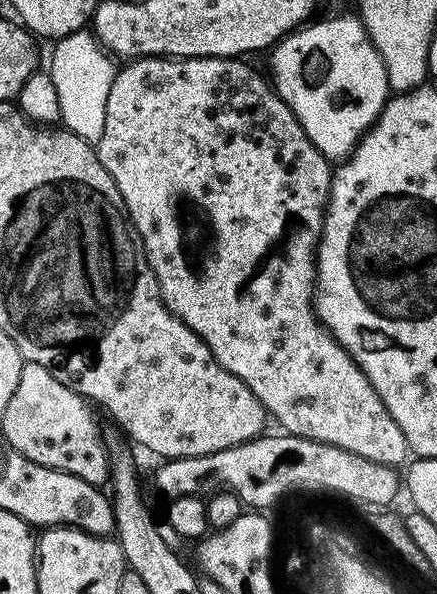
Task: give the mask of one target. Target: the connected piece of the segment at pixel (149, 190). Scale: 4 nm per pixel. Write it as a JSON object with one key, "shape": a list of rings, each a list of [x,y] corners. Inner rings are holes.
{"shape":[[[150,57],[147,59],[135,59],[124,64],[125,67],[116,72],[111,81],[111,93],[107,93],[107,117],[103,121],[103,137],[99,137],[99,141],[95,145],[95,150],[99,161],[103,165],[103,169],[107,169],[107,173],[111,173],[111,177],[115,181],[115,185],[119,189],[119,193],[123,197],[123,201],[129,210],[131,221],[135,225],[135,229],[139,233],[139,237],[145,246],[145,252],[149,258],[151,269],[155,273],[155,277],[159,281],[159,289],[163,301],[171,309],[173,315],[177,315],[180,319],[197,334],[202,341],[211,349],[211,353],[215,357],[215,361],[219,361],[219,365],[223,365],[223,369],[227,369],[227,373],[235,373],[235,377],[239,377],[239,381],[243,381],[243,385],[247,385],[247,389],[251,389],[251,393],[255,393],[257,400],[263,404],[266,412],[270,416],[273,415],[282,423],[284,430],[291,435],[298,435],[304,439],[314,439],[320,443],[327,445],[335,445],[339,449],[347,449],[351,453],[355,453],[359,457],[367,457],[367,461],[375,461],[379,465],[387,465],[394,469],[400,468],[400,463],[406,462],[405,455],[410,454],[407,445],[407,437],[403,437],[403,429],[399,429],[399,425],[395,421],[395,417],[391,417],[391,413],[387,409],[387,405],[383,405],[383,401],[379,397],[379,393],[375,393],[375,389],[371,385],[371,381],[367,381],[367,377],[363,373],[363,369],[359,369],[359,365],[352,359],[349,354],[341,348],[339,341],[329,332],[325,324],[317,317],[315,310],[315,288],[317,285],[317,244],[321,242],[321,230],[325,228],[325,209],[329,206],[329,186],[333,184],[333,171],[331,170],[330,160],[322,155],[316,145],[303,133],[303,125],[299,125],[299,121],[295,117],[295,113],[291,113],[291,109],[285,102],[277,96],[276,90],[271,86],[270,80],[265,79],[253,67],[245,64],[246,60],[241,57],[232,59],[220,59],[219,57],[203,57],[202,59],[178,59],[176,57]]]}

